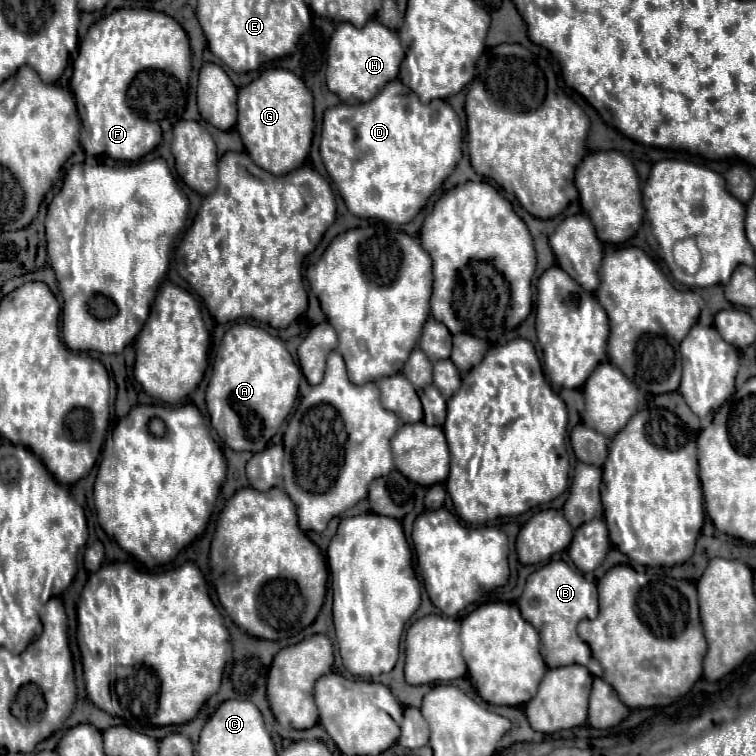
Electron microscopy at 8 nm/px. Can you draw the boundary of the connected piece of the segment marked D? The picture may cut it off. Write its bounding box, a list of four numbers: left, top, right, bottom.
[321,79,463,225]

